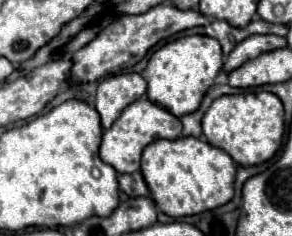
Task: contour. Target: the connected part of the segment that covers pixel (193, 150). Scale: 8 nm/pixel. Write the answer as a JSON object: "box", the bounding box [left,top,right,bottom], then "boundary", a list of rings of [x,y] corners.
{"box":[141,136,235,218],"boundary":[[[183,136],[175,140],[159,138],[143,150],[141,162],[143,178],[151,190],[153,200],[161,210],[173,218],[201,214],[227,204],[233,198],[235,162],[221,148],[211,146],[203,138]]]}

